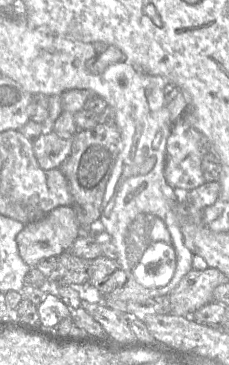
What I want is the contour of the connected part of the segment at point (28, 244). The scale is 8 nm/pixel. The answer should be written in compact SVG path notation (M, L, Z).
M59 206L44 218L25 224L16 243L23 261L30 267L42 259L68 251L81 234L72 206Z

